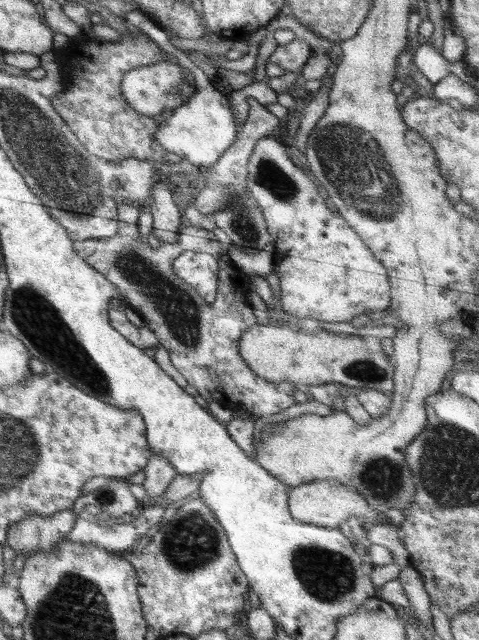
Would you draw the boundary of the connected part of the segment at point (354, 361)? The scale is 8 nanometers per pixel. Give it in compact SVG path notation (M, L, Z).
M286 323L254 324L240 339L242 360L256 376L272 383L290 382L306 388L310 385L340 383L362 390L376 389L392 395L395 365L386 353L372 351L356 335L327 332L300 332Z

